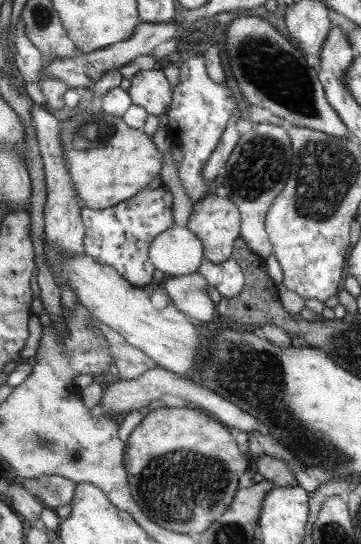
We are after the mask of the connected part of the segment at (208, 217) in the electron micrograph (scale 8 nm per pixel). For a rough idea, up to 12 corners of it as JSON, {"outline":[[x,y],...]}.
{"outline":[[213,191],[193,204],[186,228],[213,264],[231,258],[237,206]]}

